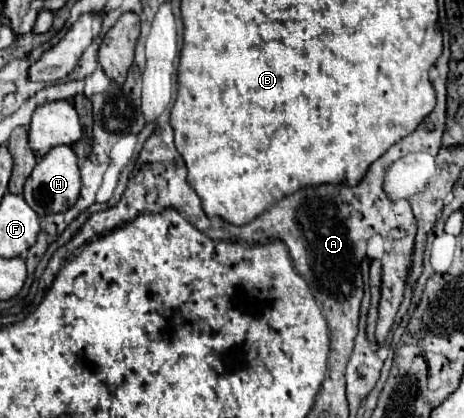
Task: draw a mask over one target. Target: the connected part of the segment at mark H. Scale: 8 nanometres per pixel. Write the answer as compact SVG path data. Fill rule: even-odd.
M59 145L37 163L31 177L25 183L23 199L27 201L27 205L31 205L31 209L35 209L39 217L45 217L51 213L63 213L71 209L79 197L79 191L81 191L81 177L77 167L77 155L73 153L71 147Z

